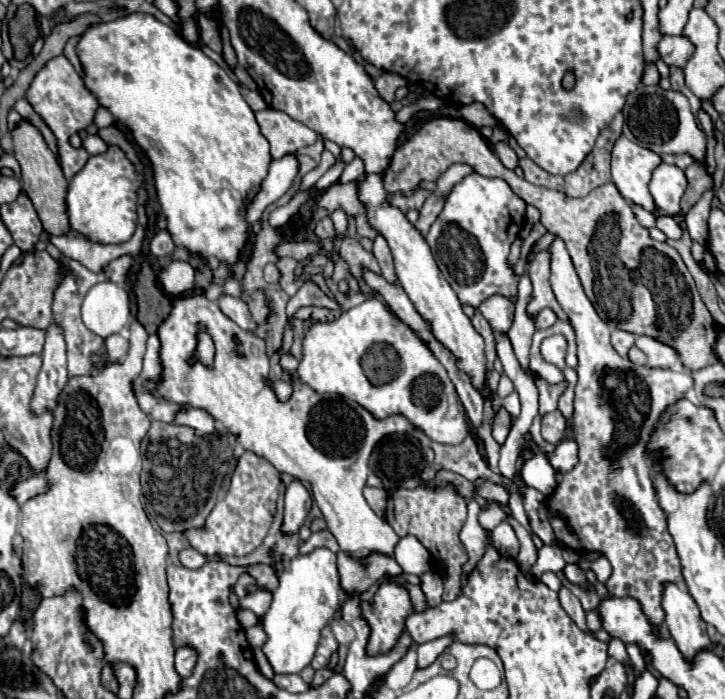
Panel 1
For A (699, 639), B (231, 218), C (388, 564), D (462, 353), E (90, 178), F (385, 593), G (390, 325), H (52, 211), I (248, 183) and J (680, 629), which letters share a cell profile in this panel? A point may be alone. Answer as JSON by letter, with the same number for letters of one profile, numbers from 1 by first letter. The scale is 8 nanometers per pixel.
{"A":1,"B":2,"C":3,"D":4,"E":5,"F":6,"G":7,"H":8,"I":2,"J":1}

